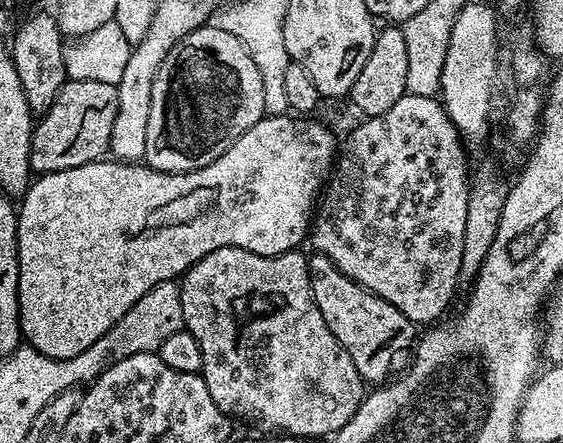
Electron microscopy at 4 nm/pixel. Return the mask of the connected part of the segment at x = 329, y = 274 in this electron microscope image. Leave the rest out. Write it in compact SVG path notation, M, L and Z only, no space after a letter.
M314 252L308 261L316 308L320 308L324 324L328 324L332 336L340 340L344 352L352 356L352 364L356 364L356 372L360 372L363 383L381 383L382 370L405 371L412 361L412 342L406 339L406 333L412 330L411 322L396 307L388 304L388 300L344 276L328 256Z

